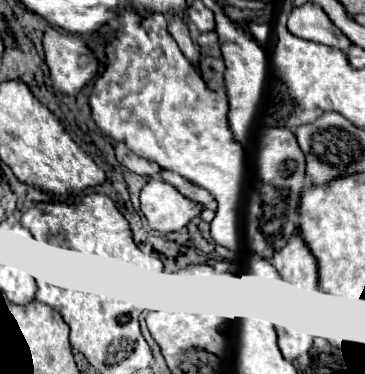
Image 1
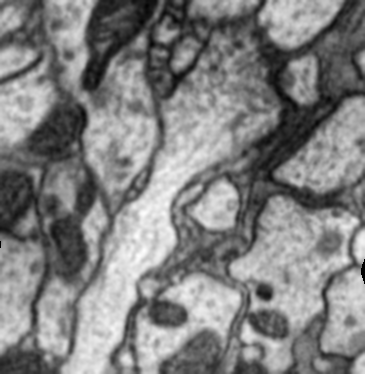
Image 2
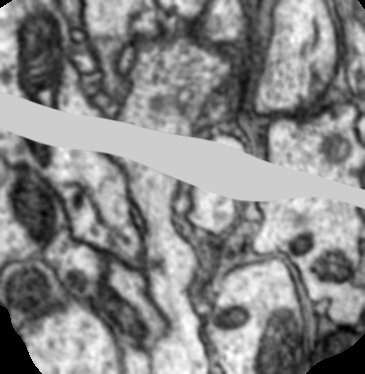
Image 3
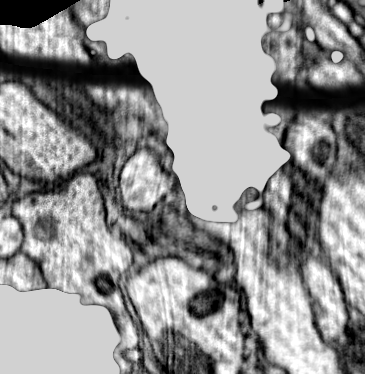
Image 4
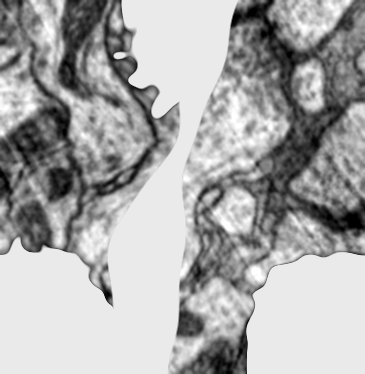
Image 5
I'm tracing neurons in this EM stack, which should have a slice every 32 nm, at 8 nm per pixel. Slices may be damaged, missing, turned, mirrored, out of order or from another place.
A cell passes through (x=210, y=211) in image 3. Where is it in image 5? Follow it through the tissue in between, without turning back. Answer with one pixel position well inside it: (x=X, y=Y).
(x=233, y=214)

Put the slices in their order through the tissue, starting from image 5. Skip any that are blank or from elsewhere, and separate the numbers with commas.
5, 2, 1, 4, 3

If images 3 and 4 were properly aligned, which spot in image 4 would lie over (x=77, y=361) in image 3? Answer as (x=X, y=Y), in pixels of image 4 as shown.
(x=362, y=236)

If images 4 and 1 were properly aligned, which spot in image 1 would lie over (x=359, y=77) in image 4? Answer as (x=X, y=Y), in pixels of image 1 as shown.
(x=326, y=18)

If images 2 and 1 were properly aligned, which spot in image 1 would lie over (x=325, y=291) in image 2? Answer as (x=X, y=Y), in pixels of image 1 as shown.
(x=67, y=326)

